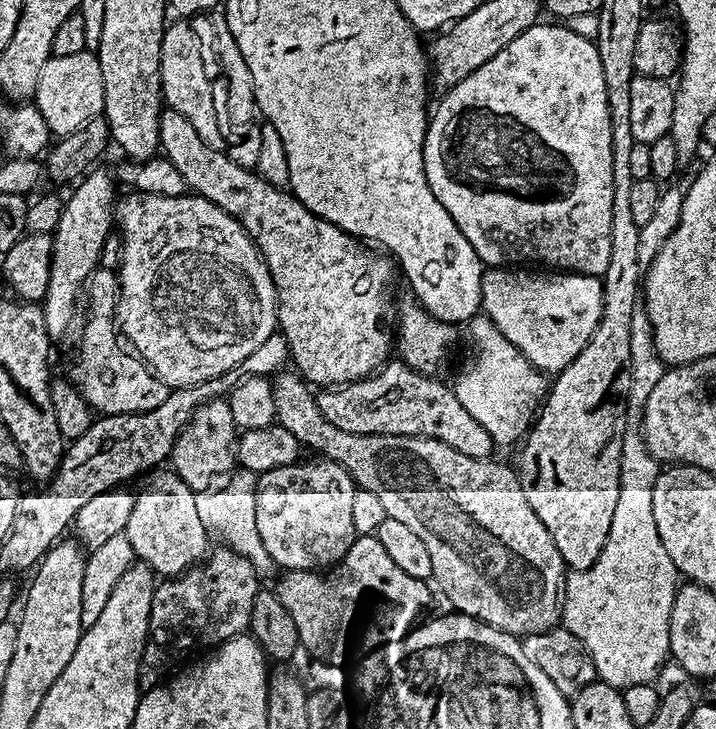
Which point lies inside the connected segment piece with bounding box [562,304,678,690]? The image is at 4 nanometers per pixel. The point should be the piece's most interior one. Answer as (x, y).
(619, 608)

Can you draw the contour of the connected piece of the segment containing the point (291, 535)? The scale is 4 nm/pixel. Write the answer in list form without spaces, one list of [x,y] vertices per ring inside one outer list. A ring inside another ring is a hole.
[[[325,458],[301,459],[290,466],[278,466],[269,472],[261,472],[256,477],[256,525],[262,537],[266,554],[274,558],[281,569],[293,572],[324,570],[335,565],[350,550],[356,540],[354,530],[353,503],[356,483],[338,462]]]

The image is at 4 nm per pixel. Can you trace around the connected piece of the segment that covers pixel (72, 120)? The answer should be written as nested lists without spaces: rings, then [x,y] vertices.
[[[85,50],[78,54],[52,55],[38,74],[38,86],[34,97],[36,109],[42,114],[49,133],[57,137],[78,130],[90,118],[104,111],[104,91],[102,90],[102,66],[95,51]]]

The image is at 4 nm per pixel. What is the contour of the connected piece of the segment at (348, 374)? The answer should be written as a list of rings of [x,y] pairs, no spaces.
[[[165,107],[160,113],[159,151],[165,160],[174,164],[178,174],[182,174],[182,178],[195,195],[205,196],[227,216],[235,218],[256,244],[276,287],[278,330],[286,338],[288,355],[295,371],[299,372],[309,385],[353,384],[356,380],[364,380],[372,373],[380,371],[389,363],[394,352],[394,332],[384,323],[394,316],[394,264],[383,251],[326,222],[321,216],[315,216],[313,212],[306,210],[306,206],[302,206],[302,202],[297,196],[292,195],[291,191],[275,188],[273,184],[263,180],[255,170],[238,166],[238,162],[234,162],[227,151],[204,143],[196,127],[173,108]]]

